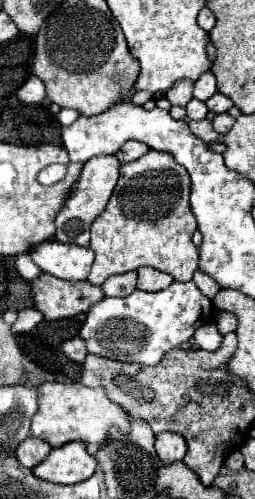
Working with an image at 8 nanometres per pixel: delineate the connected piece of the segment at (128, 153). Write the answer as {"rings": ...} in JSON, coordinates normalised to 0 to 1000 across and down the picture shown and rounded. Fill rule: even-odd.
{"rings":[[[510,281],[510,285],[494,285],[463,305],[455,305],[455,317],[471,321],[471,325],[518,325],[518,321],[541,321],[541,317],[557,317],[573,305],[580,305],[588,297],[573,293],[573,289],[557,289],[557,285],[525,285],[525,281]]]}

